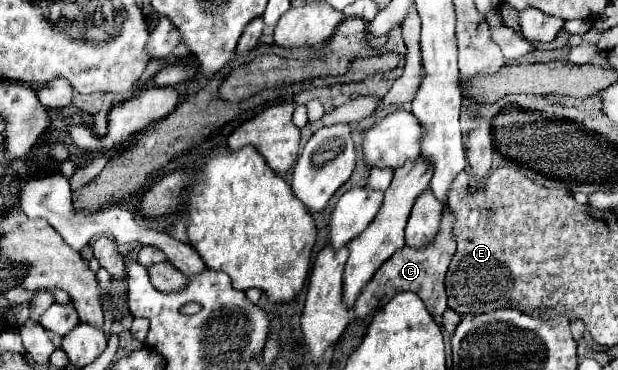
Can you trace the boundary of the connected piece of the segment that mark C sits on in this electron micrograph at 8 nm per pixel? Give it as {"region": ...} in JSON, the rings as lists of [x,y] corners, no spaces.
{"region":[[[446,208],[444,210],[444,216],[442,216],[442,224],[440,224],[440,234],[436,236],[436,240],[426,246],[426,248],[410,248],[410,246],[404,246],[400,248],[398,252],[394,252],[378,270],[376,274],[372,276],[372,280],[362,288],[360,296],[356,298],[356,304],[354,304],[354,314],[358,318],[364,318],[368,316],[370,312],[382,308],[392,296],[396,296],[398,292],[414,292],[422,298],[422,302],[426,304],[428,312],[438,318],[444,314],[444,310],[448,308],[446,306],[446,290],[444,290],[444,276],[446,276],[446,270],[448,270],[448,264],[456,252],[456,238],[452,234],[454,230],[454,224],[452,224],[454,216],[450,214],[450,210]]]}

